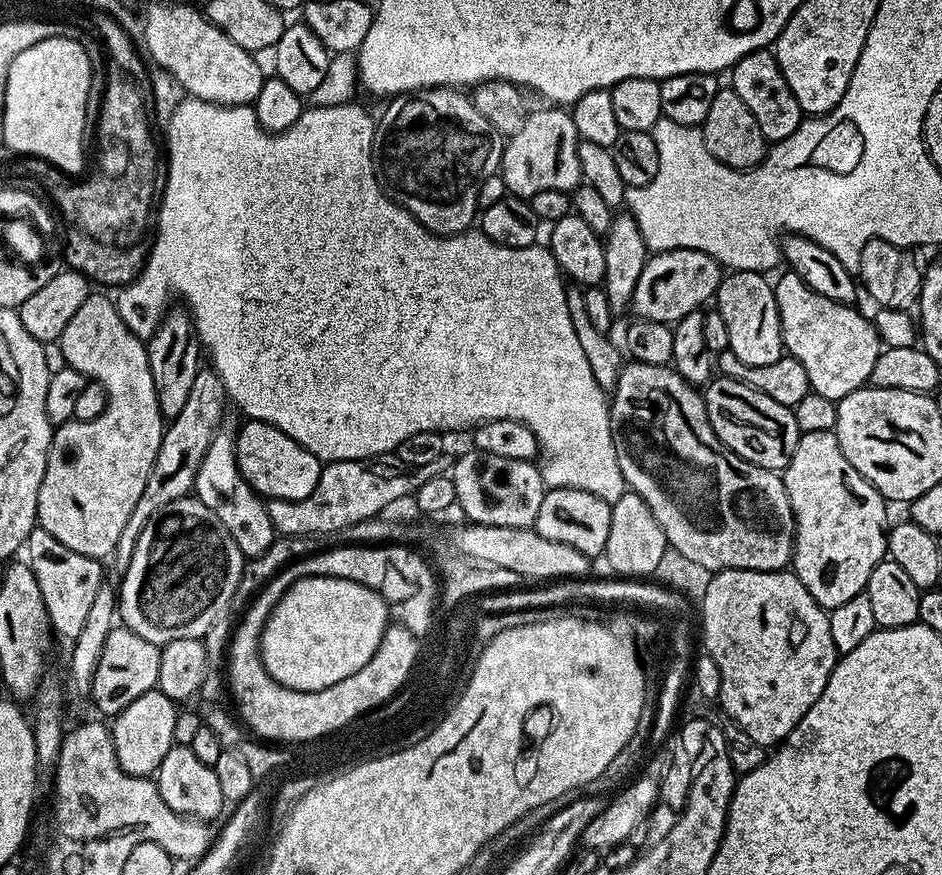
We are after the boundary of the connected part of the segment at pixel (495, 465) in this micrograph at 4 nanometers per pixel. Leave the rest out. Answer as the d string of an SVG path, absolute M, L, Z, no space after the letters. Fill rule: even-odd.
M469 450L465 456L457 458L456 464L454 460L450 475L456 491L456 504L468 515L465 517L471 523L511 528L530 528L535 525L546 485L539 467L533 461L498 458L495 454Z

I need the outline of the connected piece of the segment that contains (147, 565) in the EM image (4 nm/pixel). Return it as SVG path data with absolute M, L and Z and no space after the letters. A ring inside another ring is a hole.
M191 495L183 496L181 500L170 502L142 526L130 566L126 566L118 580L119 619L123 627L157 646L178 638L198 640L207 637L207 632L223 618L224 611L227 613L231 609L234 590L238 590L245 563L238 542L230 538L226 526L218 522L216 515L201 500Z

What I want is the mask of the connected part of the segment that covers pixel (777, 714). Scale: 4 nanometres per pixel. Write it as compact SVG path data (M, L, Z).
M725 568L723 572L715 573L713 581L710 582L709 589L702 599L704 605L704 644L707 655L714 658L714 662L720 671L720 694L718 704L724 707L724 712L753 740L756 744L779 745L798 726L798 722L818 702L818 694L826 690L826 682L830 674L838 667L838 653L834 646L834 638L830 638L830 622L828 621L828 612L821 608L818 602L802 586L802 582L791 570L781 570L778 572L755 572L754 570L742 570L741 568Z

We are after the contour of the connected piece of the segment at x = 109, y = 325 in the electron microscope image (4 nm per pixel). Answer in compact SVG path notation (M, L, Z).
M89 294L86 302L78 306L74 318L66 322L66 330L62 330L58 343L62 346L62 354L66 354L68 367L102 385L108 395L108 405L98 418L71 419L53 431L46 474L42 474L42 486L38 490L36 518L39 527L54 534L62 546L70 546L70 550L78 550L78 554L100 560L111 557L115 552L126 521L130 519L130 514L134 514L134 505L138 503L138 498L142 498L142 490L146 490L146 478L150 478L154 458L158 458L158 446L164 437L166 421L160 415L158 398L154 394L154 378L150 374L145 341L130 331L126 322L122 322L111 295Z

